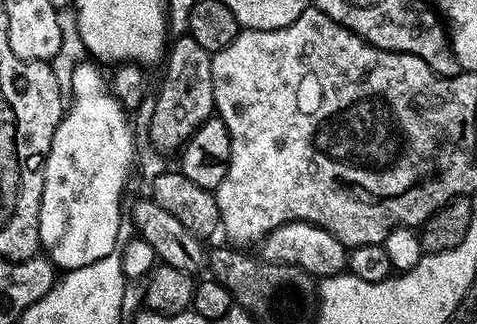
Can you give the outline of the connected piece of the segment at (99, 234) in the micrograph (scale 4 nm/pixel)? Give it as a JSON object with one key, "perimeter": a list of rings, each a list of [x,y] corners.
{"perimeter":[[[80,64],[72,72],[72,96],[76,101],[61,115],[44,164],[40,246],[60,270],[90,266],[90,262],[117,251],[120,195],[132,164],[134,168],[132,128],[124,117],[125,109],[105,87],[105,77],[100,77],[97,65],[92,64]]]}

